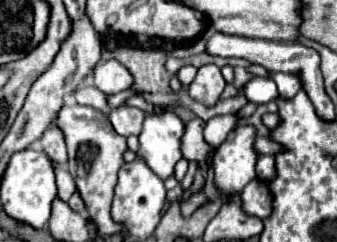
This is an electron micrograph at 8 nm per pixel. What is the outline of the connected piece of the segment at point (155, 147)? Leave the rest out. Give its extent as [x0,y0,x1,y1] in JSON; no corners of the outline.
[140,111,184,179]

